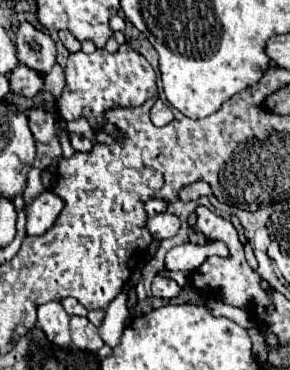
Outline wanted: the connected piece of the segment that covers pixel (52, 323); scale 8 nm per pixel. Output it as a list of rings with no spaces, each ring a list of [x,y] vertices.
[[[48,302],[38,308],[38,326],[44,330],[50,342],[58,346],[70,344],[70,330],[68,330],[70,316],[62,308],[60,302]]]

